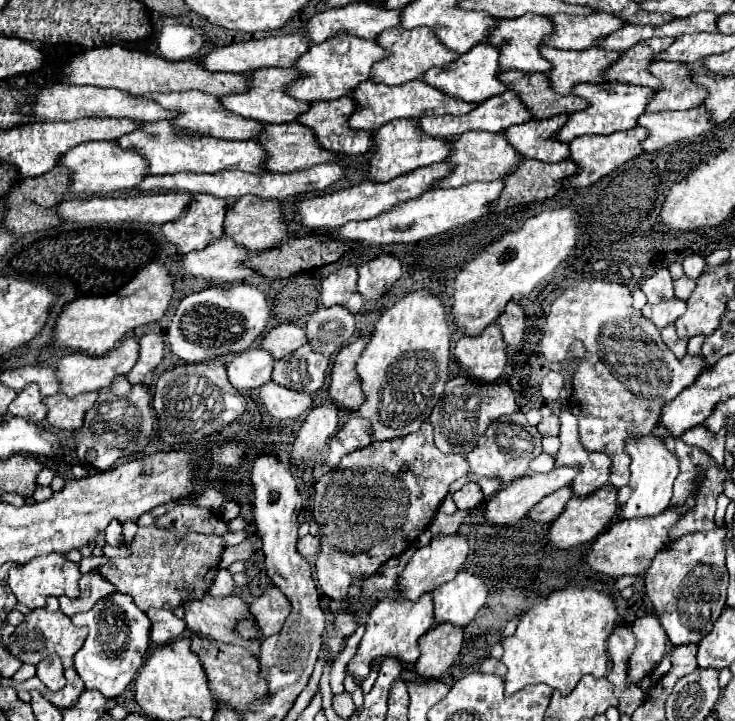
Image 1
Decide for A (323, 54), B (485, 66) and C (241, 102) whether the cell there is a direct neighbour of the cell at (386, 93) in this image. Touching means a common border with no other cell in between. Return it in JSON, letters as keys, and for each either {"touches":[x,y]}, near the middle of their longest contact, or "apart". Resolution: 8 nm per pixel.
{"A":{"touches":[358,85]},"B":{"touches":[447,95]},"C":"apart"}

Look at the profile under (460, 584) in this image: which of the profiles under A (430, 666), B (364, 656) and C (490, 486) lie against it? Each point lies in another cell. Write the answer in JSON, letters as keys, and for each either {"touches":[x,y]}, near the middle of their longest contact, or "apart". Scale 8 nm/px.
{"A":{"touches":[449,622]},"B":{"touches":[433,609]},"C":"apart"}

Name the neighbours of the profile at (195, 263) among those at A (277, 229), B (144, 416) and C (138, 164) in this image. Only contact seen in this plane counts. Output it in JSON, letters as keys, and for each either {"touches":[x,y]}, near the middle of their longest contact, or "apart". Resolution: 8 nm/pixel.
{"A":{"touches":[236,243]},"B":"apart","C":"apart"}

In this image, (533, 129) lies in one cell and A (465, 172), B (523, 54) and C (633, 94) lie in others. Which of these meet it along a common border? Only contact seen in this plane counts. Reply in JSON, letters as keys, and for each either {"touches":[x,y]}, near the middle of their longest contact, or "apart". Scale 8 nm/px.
{"A":{"touches":[512,145]},"B":"apart","C":{"touches":[559,130]}}

